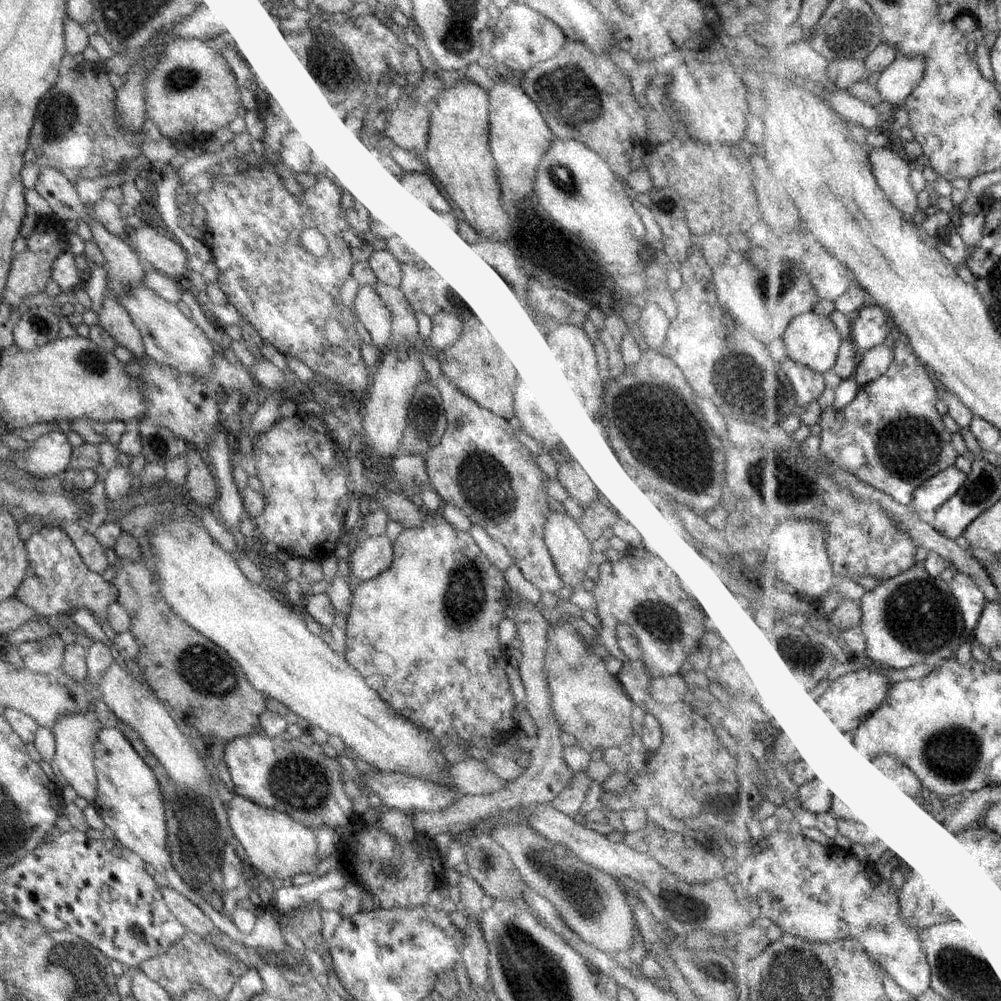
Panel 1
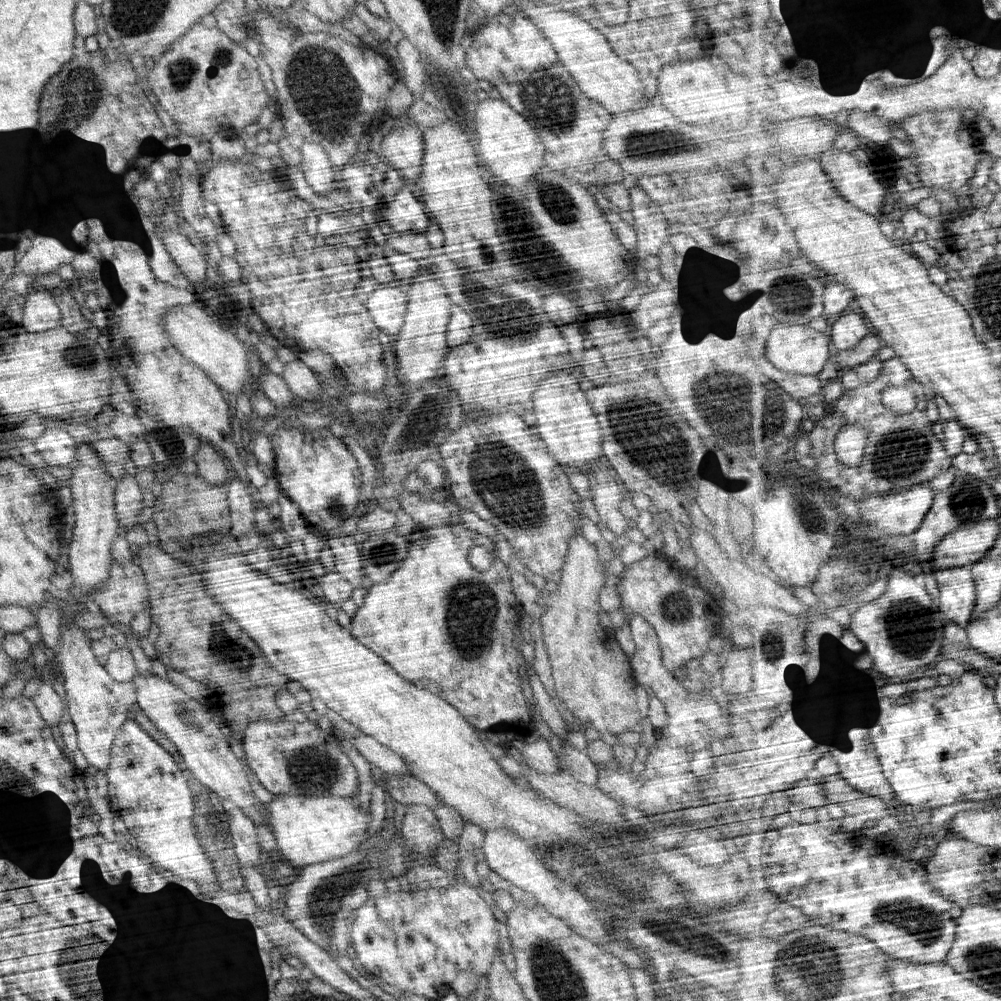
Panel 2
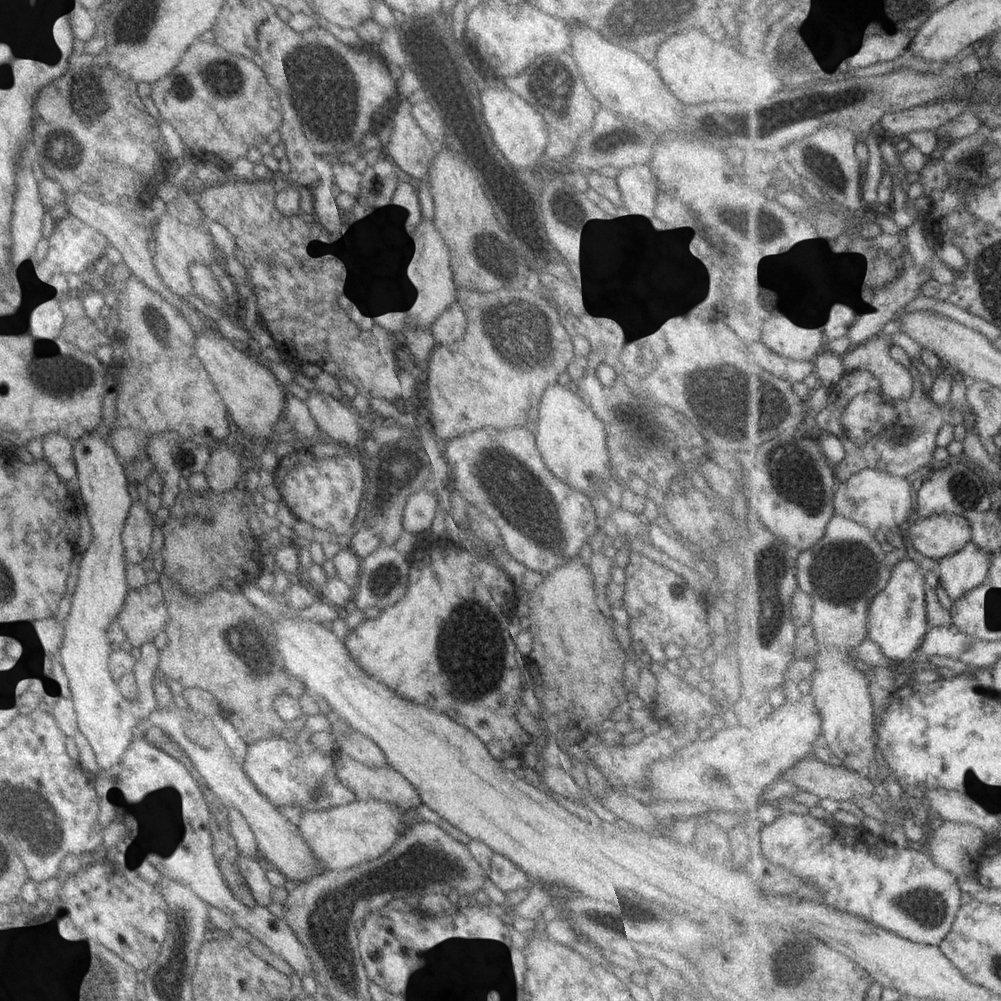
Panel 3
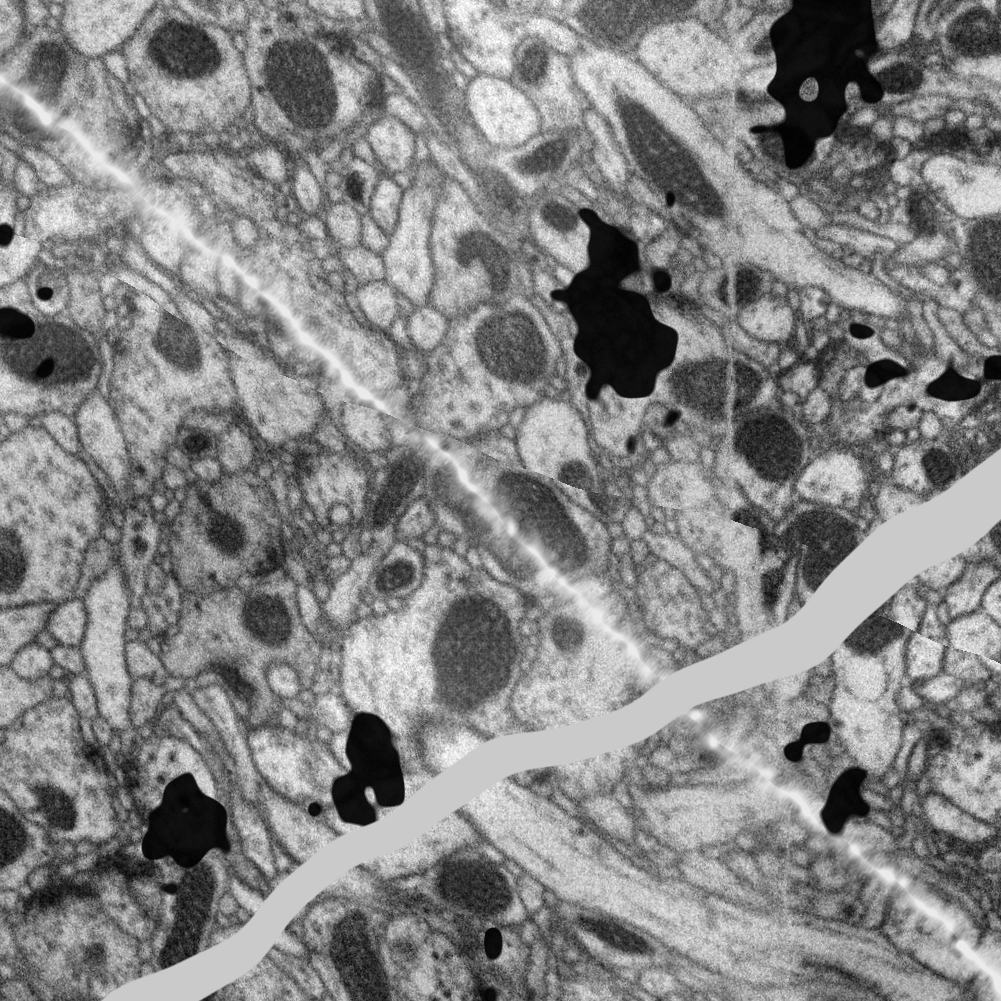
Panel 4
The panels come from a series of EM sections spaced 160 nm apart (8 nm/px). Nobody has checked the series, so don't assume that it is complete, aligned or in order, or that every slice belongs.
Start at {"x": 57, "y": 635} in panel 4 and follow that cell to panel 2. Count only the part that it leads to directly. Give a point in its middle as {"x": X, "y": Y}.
{"x": 12, "y": 619}

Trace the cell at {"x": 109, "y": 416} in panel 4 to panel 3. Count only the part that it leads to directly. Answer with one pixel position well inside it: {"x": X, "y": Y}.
{"x": 106, "y": 719}

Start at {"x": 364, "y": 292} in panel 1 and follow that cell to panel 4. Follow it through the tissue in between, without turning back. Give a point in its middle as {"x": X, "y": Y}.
{"x": 378, "y": 301}

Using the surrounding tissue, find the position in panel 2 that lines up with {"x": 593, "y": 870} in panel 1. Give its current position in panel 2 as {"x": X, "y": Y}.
{"x": 608, "y": 858}

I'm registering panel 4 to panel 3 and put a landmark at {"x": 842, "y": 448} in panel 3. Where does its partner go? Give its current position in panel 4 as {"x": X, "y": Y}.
{"x": 817, "y": 431}

